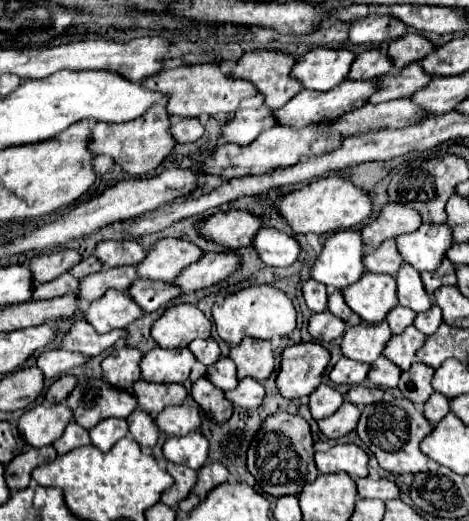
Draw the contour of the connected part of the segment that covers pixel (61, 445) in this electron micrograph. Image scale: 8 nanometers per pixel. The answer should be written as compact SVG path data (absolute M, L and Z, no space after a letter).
M69 422L63 436L53 446L55 446L57 454L67 454L67 452L71 452L75 448L81 448L81 446L87 446L87 444L91 444L89 432L85 428L79 428L79 424Z

